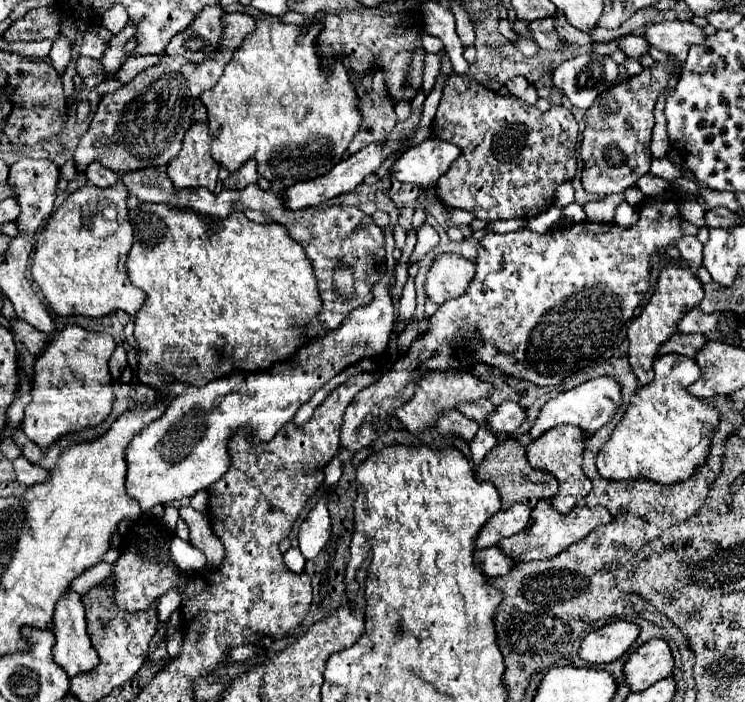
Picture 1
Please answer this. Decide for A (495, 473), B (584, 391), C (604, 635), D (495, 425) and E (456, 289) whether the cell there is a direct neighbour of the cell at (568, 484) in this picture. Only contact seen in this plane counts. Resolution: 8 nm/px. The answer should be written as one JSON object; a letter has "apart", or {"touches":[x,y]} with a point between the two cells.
{"A":{"touches":[544,471]},"B":{"touches":[561,425]},"C":"apart","D":"apart","E":"apart"}

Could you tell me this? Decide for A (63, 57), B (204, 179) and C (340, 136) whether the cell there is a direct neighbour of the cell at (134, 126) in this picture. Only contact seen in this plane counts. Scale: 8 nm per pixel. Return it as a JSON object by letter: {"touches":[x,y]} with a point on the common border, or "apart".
{"A":"apart","B":{"touches":[181,144]},"C":{"touches":[230,59]}}

